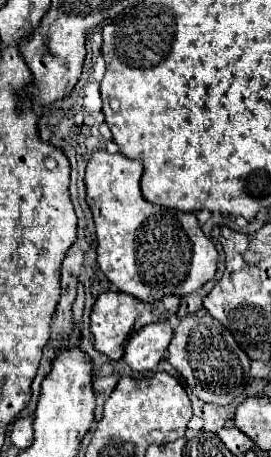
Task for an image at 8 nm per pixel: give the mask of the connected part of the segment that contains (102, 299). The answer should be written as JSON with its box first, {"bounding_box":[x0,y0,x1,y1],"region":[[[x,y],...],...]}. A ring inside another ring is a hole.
{"bounding_box":[91,291,181,361],"region":[[[121,291],[101,293],[99,299],[93,305],[93,311],[91,311],[91,333],[95,337],[95,349],[105,353],[113,361],[121,359],[125,343],[127,343],[127,339],[131,337],[133,331],[137,331],[137,329],[141,329],[149,323],[155,323],[155,321],[165,321],[167,317],[175,315],[177,309],[179,309],[179,303],[181,303],[179,295],[177,297],[169,295],[169,297],[151,305],[151,303],[141,303],[137,297],[133,297],[129,293],[121,293]],[[167,301],[169,301],[169,305],[165,305]]]}

